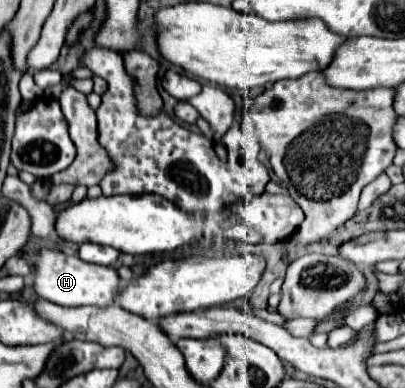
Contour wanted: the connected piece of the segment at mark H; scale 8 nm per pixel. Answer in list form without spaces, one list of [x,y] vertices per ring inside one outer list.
[[[40,248],[32,258],[32,266],[36,294],[60,306],[110,306],[118,294],[118,274],[114,268],[86,264],[78,256],[68,256],[60,250]]]

